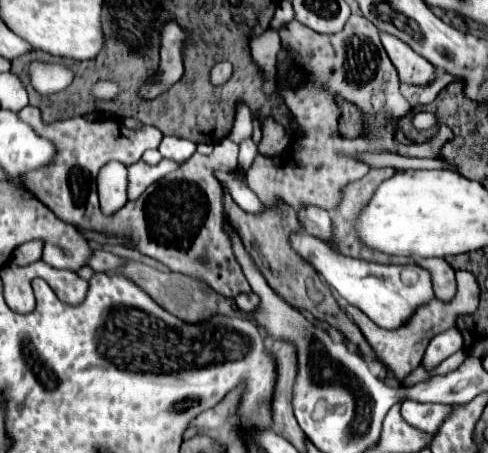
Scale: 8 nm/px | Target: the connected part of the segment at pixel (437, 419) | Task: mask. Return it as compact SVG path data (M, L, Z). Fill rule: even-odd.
M404 401L402 403L402 417L408 425L424 431L434 433L436 427L450 415L452 405L435 403L418 403L416 401Z

